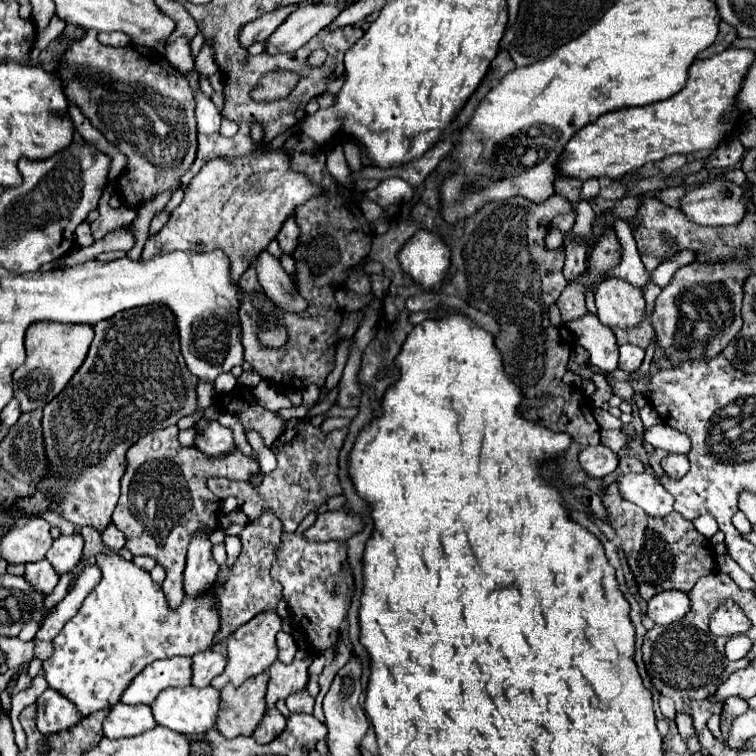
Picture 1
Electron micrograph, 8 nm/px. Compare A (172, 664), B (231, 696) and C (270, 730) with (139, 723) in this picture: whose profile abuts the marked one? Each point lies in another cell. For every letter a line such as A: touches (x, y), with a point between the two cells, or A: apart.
A: touches (134, 704)
B: apart
C: apart

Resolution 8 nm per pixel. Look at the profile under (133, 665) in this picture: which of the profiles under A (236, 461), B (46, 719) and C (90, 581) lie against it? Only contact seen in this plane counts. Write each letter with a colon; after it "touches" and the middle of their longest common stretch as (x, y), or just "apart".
A: touches (167, 599)
B: touches (67, 699)
C: touches (82, 602)

